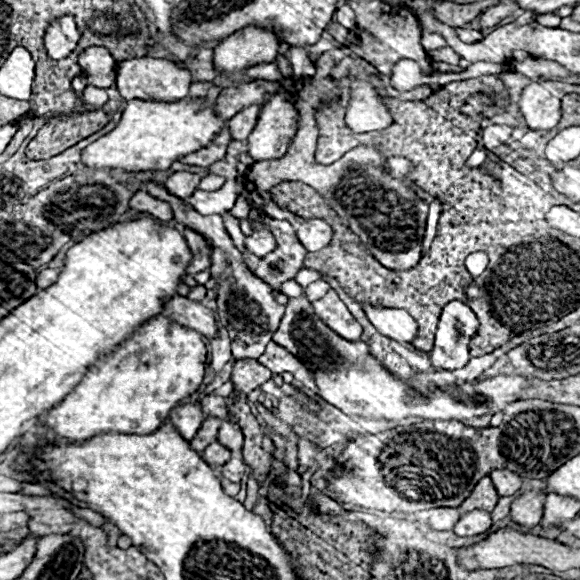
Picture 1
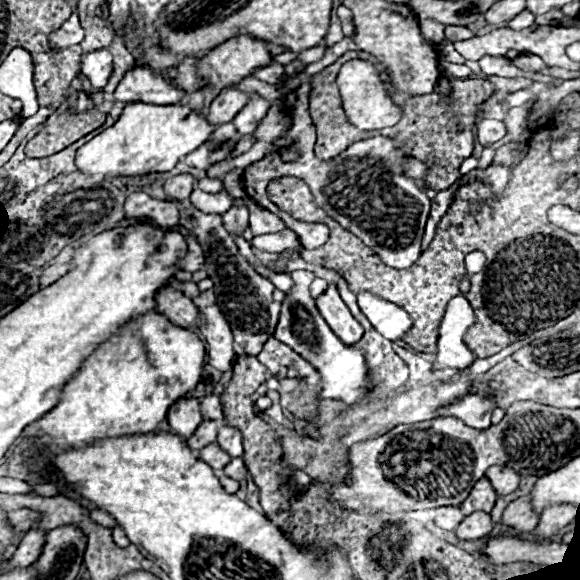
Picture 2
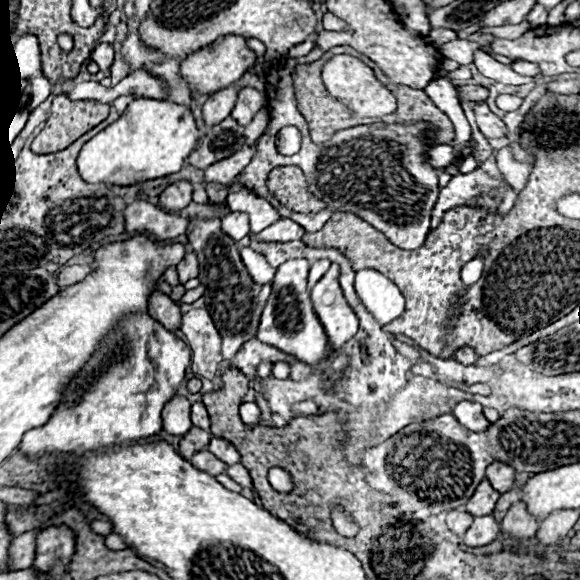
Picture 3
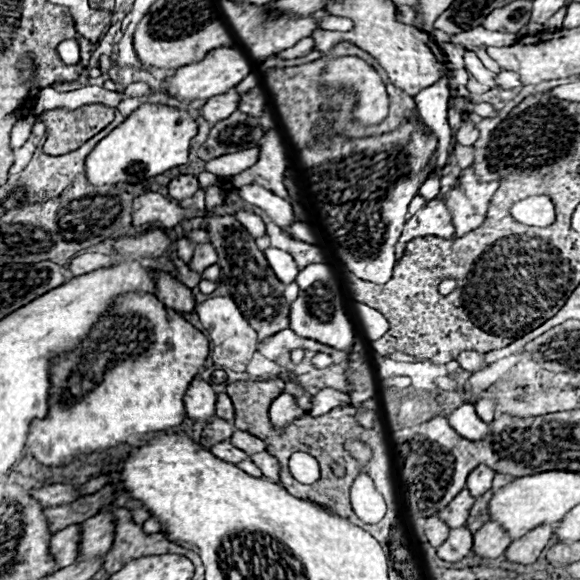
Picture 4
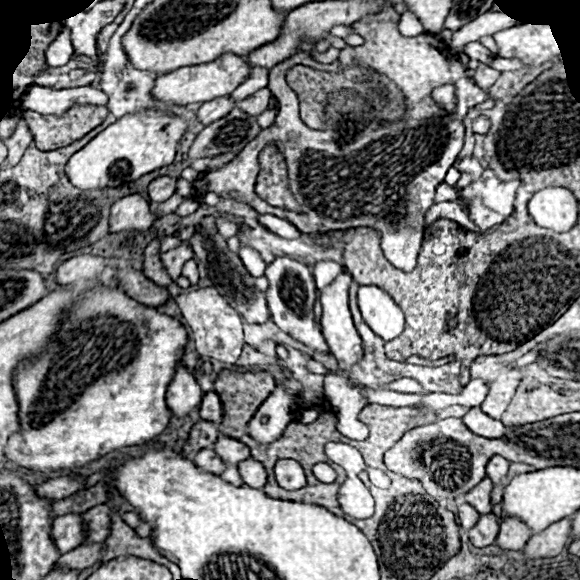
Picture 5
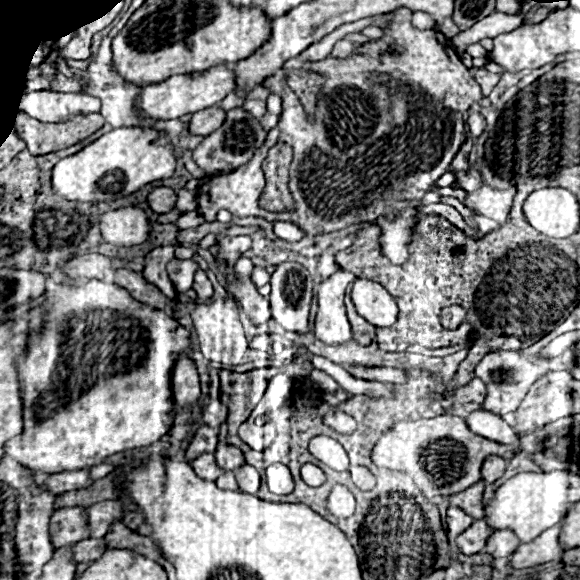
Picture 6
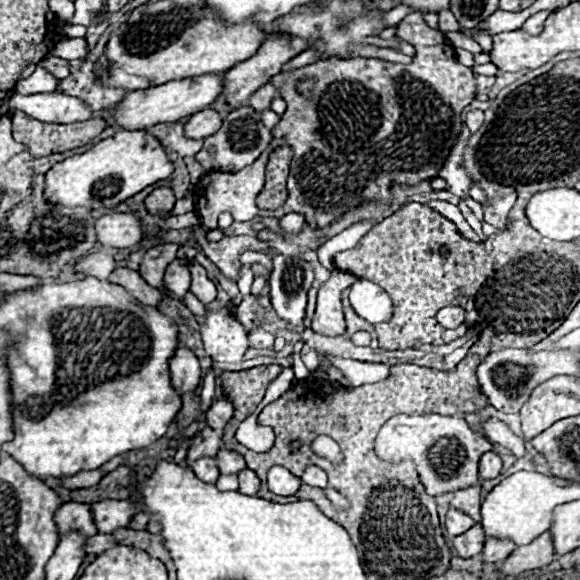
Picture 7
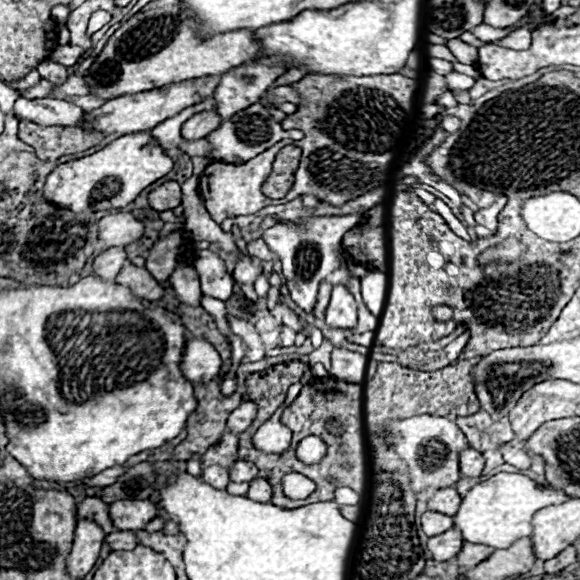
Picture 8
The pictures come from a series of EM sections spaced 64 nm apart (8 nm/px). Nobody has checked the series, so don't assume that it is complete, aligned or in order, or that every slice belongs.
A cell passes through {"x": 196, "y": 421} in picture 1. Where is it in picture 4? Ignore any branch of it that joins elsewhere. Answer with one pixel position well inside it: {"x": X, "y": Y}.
{"x": 200, "y": 402}

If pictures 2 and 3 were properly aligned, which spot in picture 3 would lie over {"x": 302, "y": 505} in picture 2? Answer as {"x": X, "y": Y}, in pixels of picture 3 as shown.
{"x": 310, "y": 514}

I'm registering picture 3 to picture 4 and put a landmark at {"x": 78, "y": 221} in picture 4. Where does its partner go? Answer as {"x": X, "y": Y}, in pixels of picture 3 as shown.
{"x": 64, "y": 228}

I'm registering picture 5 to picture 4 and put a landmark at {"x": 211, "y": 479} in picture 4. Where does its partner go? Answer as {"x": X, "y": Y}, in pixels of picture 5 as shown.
{"x": 190, "y": 488}

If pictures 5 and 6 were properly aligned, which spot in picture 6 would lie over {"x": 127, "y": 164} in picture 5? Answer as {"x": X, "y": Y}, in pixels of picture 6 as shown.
{"x": 124, "y": 171}

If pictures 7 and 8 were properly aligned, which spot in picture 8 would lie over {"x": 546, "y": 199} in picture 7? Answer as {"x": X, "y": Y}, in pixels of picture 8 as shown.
{"x": 538, "y": 201}

